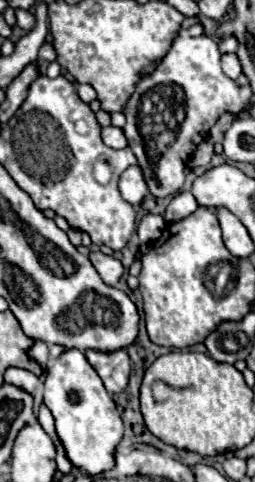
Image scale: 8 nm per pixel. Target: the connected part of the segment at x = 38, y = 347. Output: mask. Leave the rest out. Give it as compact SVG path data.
M34 341L34 345L26 351L26 355L28 355L28 359L34 359L34 363L36 363L42 371L46 371L49 357L49 349L46 347L46 343Z

